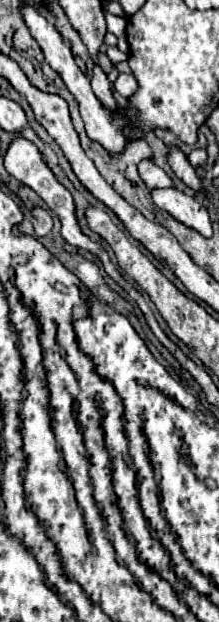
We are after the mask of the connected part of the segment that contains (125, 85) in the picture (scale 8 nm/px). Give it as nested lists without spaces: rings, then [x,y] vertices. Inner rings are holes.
[[[119,73],[117,81],[113,83],[113,89],[115,89],[119,95],[123,95],[123,97],[131,97],[131,95],[135,93],[135,87],[137,87],[135,77],[133,77],[133,75],[125,75],[125,73]]]

